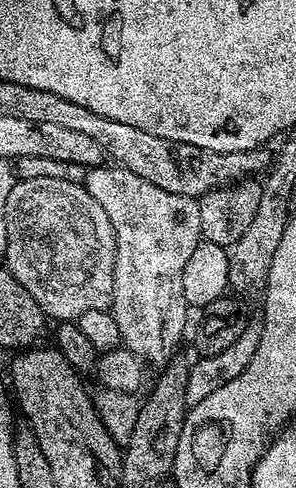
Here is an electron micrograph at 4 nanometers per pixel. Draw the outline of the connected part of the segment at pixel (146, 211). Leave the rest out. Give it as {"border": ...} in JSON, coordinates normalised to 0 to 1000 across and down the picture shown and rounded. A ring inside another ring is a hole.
{"border":[[[375,334],[297,344],[287,377],[301,400],[341,416],[368,457],[382,457],[389,475],[389,545],[382,547],[382,613],[372,639],[389,643],[395,670],[409,670],[412,713],[449,719],[500,750],[547,752],[581,738],[591,711],[615,703],[618,680],[632,674],[639,623],[618,602],[618,566],[625,539],[652,525],[652,512],[672,504],[686,484],[679,473],[679,432],[655,404],[584,400],[490,375],[476,359],[409,346]]]}

